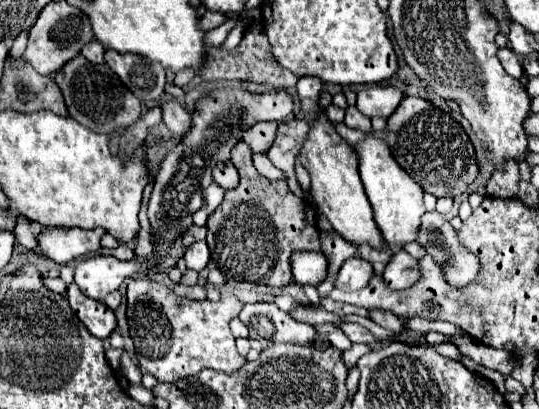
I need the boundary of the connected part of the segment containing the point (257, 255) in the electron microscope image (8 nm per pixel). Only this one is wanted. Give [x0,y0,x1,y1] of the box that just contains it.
[206,142,320,288]

